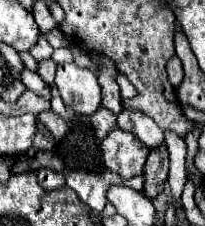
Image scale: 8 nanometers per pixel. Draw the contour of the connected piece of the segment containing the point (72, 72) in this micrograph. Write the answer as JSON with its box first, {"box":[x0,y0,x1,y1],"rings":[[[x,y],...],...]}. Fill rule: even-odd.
{"box":[55,64,101,116],"rings":[[[59,64],[55,74],[55,86],[63,102],[77,114],[91,116],[101,104],[101,88],[97,84],[95,72],[89,68],[79,68],[77,64]]]}

